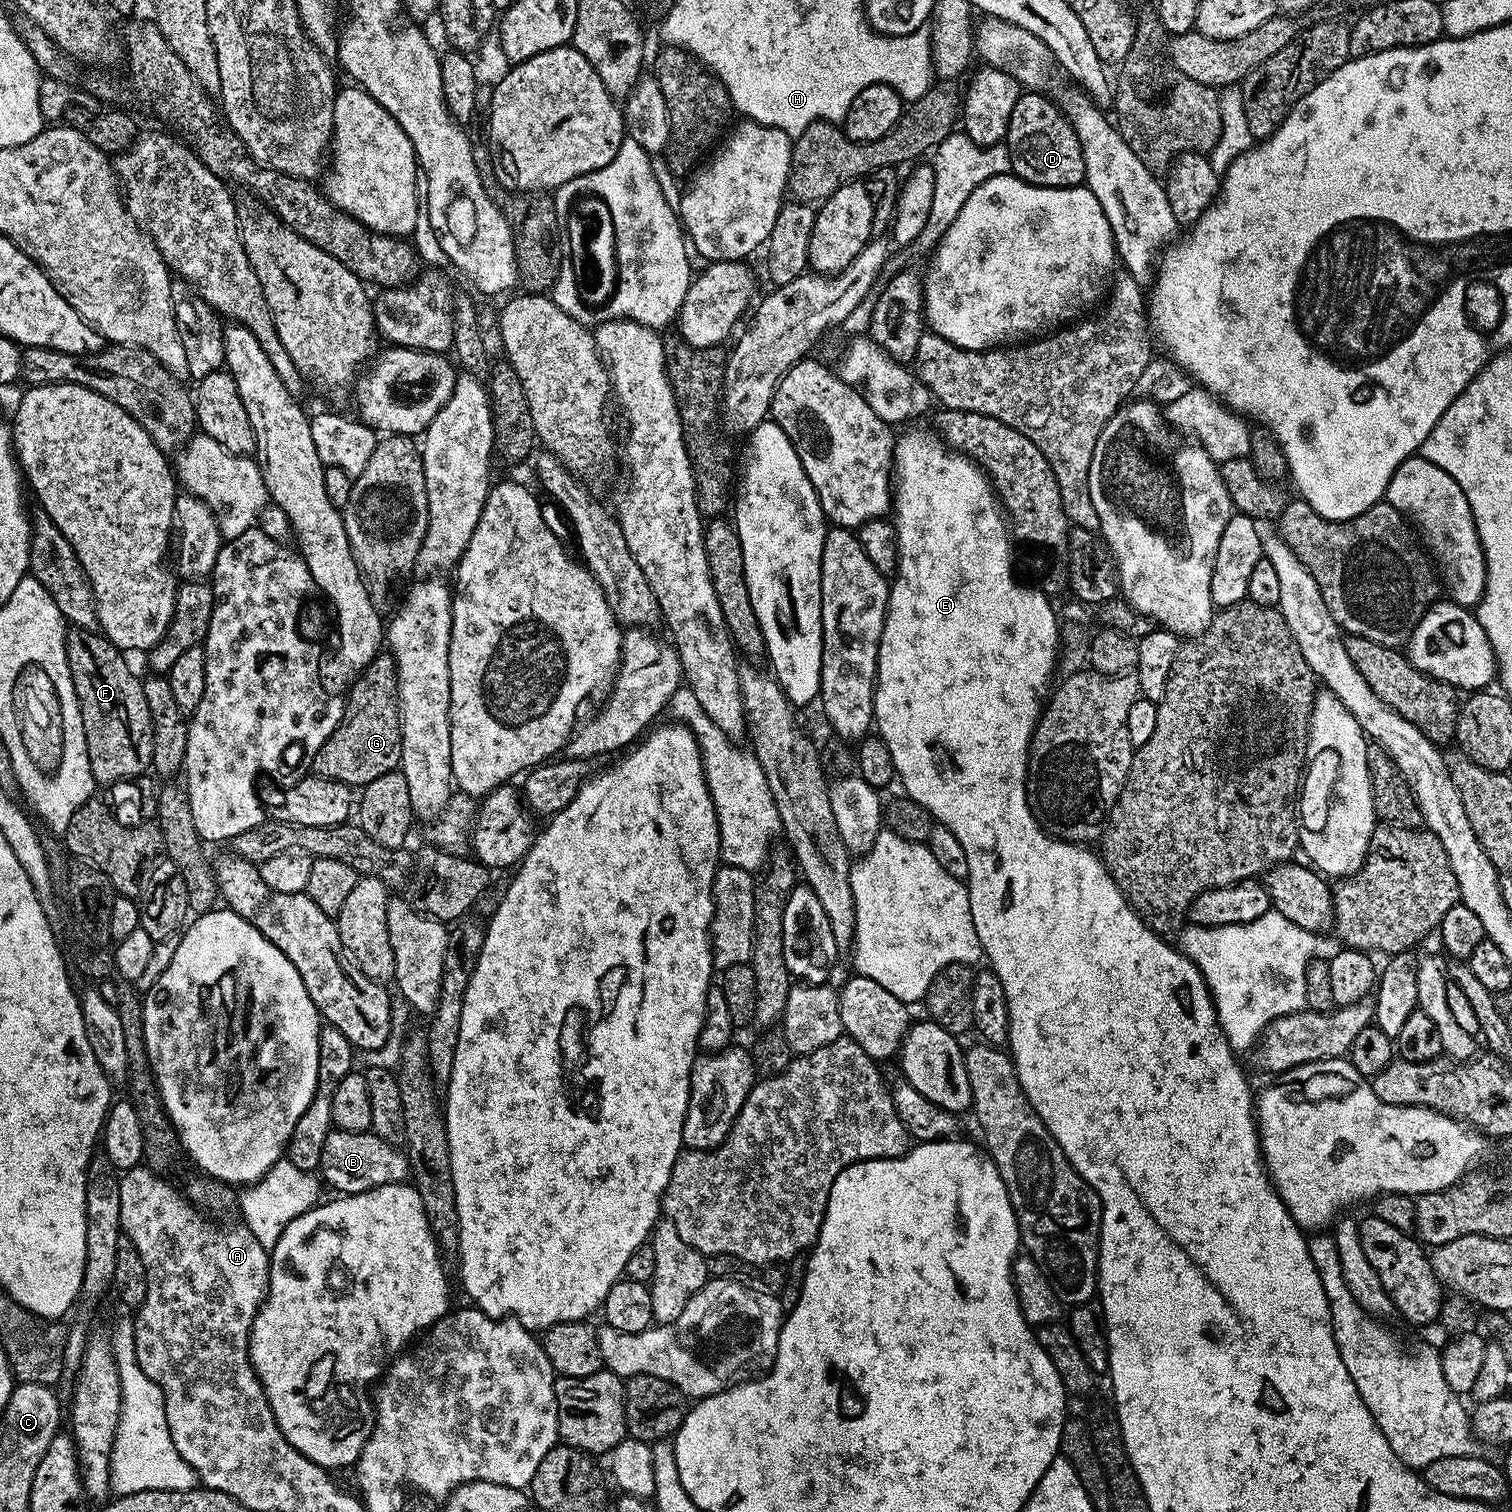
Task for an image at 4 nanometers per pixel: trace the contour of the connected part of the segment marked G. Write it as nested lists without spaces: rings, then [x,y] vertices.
[[[377,654],[359,669],[357,676],[360,677],[353,684],[351,681],[347,689],[344,713],[334,734],[314,754],[311,767],[315,775],[349,786],[363,786],[374,782],[374,778],[382,778],[382,774],[397,771],[402,758],[396,659],[390,654]]]

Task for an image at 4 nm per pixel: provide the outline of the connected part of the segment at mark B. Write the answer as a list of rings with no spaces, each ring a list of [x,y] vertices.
[[[333,1130],[322,1146],[322,1162],[318,1169],[323,1183],[340,1194],[353,1196],[387,1184],[402,1184],[409,1179],[407,1155],[397,1145],[386,1142],[367,1132],[342,1132]]]

